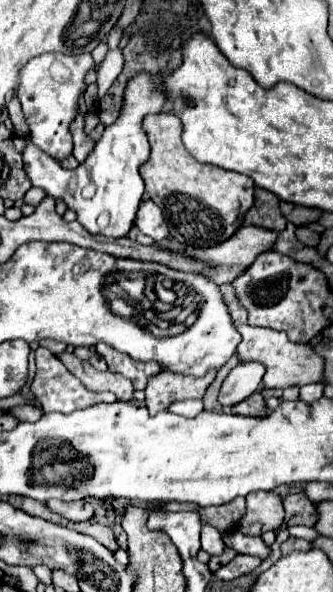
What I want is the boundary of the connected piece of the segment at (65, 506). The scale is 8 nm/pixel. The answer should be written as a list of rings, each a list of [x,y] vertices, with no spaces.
[[[50,499],[46,501],[46,507],[62,517],[66,517],[68,521],[88,521],[94,515],[94,507],[90,501],[58,501],[58,499]]]

